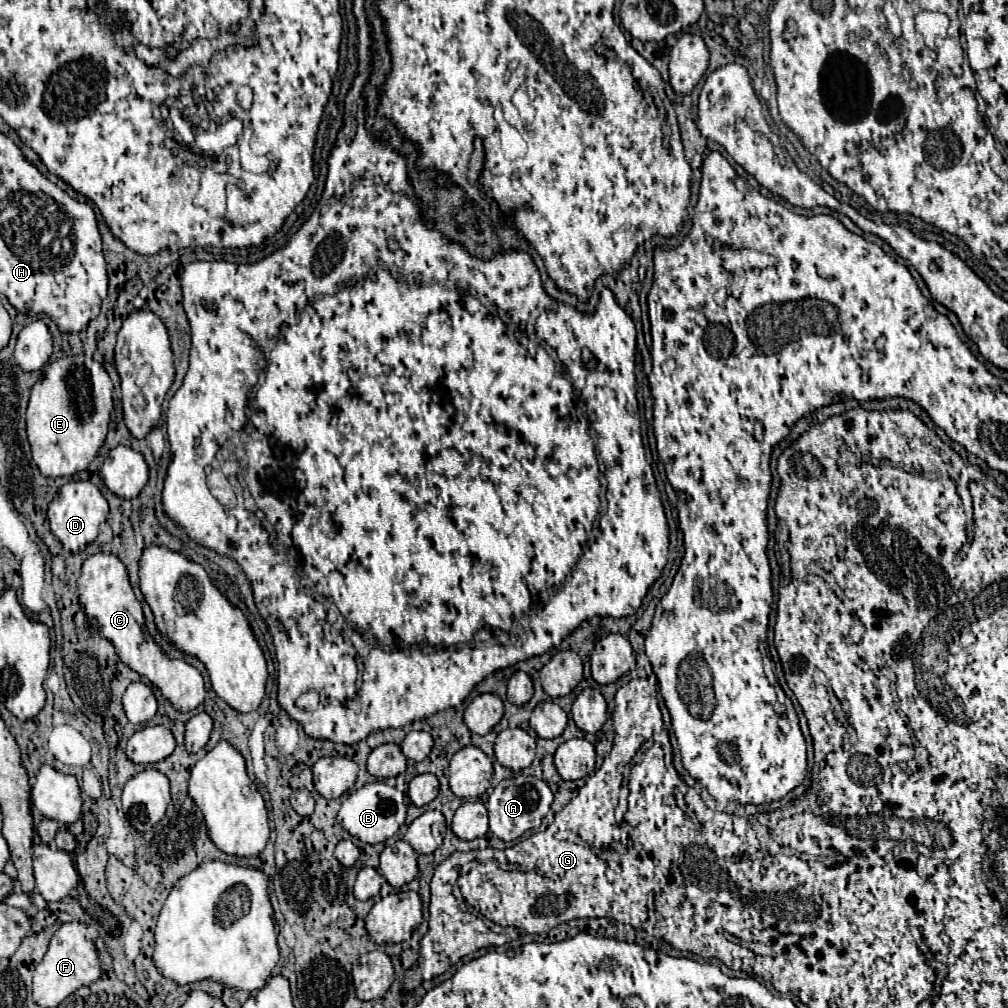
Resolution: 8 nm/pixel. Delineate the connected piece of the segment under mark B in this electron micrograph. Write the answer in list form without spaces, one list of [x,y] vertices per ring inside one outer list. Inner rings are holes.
[[[382,781],[368,783],[362,789],[350,793],[350,797],[342,803],[338,811],[338,823],[356,839],[362,843],[384,843],[390,839],[406,821],[406,803],[404,803],[404,793],[400,793],[396,787],[390,787]]]

